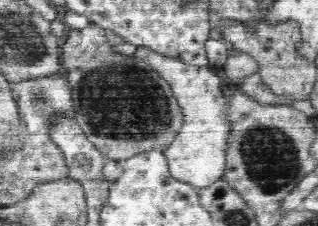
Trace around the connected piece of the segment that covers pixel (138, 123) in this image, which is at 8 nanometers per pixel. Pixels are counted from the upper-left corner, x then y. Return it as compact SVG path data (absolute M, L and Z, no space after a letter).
M90 23L83 29L71 29L66 42L61 45L64 64L63 72L71 86L74 119L82 132L106 159L106 162L126 162L138 154L151 150L163 152L169 148L185 123L185 116L171 86L150 65L136 56L121 55L114 51L105 29Z

